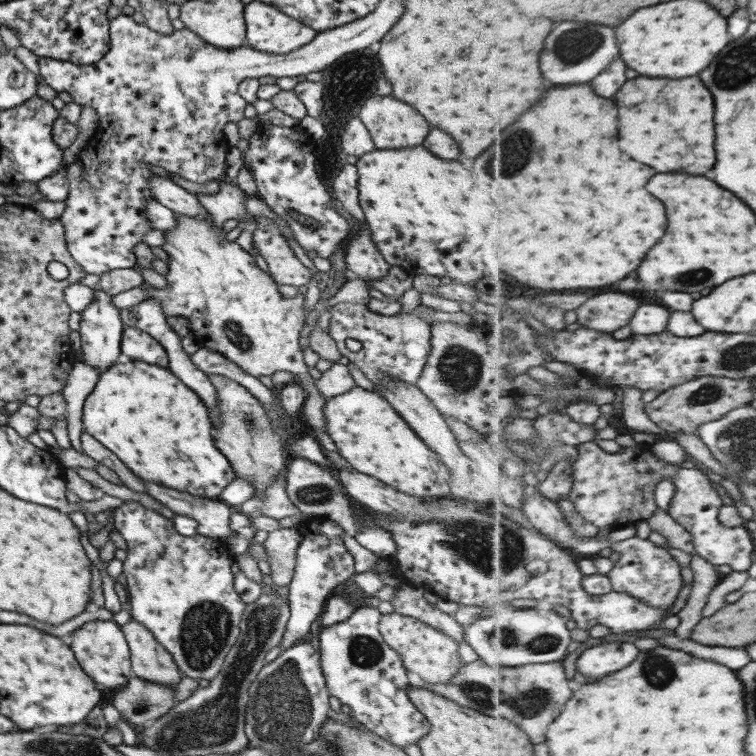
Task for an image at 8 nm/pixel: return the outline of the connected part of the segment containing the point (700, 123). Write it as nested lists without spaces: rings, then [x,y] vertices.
[[[639,76],[635,80],[629,80],[619,90],[619,108],[621,148],[625,148],[625,152],[629,152],[629,156],[633,156],[635,160],[653,166],[657,172],[689,172],[697,176],[707,174],[715,166],[715,98],[699,76],[689,80]]]

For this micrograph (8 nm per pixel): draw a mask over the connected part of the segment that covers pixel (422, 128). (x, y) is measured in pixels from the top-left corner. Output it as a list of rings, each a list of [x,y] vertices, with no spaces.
[[[373,96],[368,98],[361,105],[357,114],[359,121],[367,128],[370,139],[375,148],[407,148],[407,146],[417,146],[423,142],[423,138],[427,136],[427,122],[423,120],[423,116],[419,116],[411,106],[393,100],[389,96]]]

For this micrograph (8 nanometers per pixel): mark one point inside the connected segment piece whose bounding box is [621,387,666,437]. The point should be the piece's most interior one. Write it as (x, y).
(634, 413)

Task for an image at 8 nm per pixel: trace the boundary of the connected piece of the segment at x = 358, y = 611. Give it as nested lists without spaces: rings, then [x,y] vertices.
[[[357,607],[347,620],[321,629],[318,634],[320,667],[325,677],[326,687],[331,696],[351,709],[350,716],[369,732],[380,739],[403,748],[406,744],[416,744],[428,730],[427,719],[411,704],[406,688],[407,677],[400,656],[383,640],[378,631],[380,612],[376,608]]]

